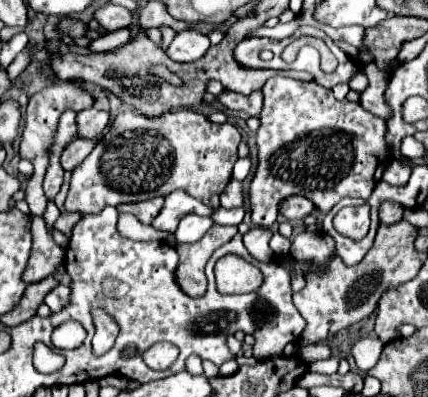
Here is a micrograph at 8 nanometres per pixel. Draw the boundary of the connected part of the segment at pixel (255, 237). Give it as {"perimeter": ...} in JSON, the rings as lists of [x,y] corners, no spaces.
{"perimeter":[[[251,228],[243,235],[243,242],[249,253],[261,262],[269,262],[269,258],[275,258],[273,250],[269,248],[273,232],[269,228]]]}

